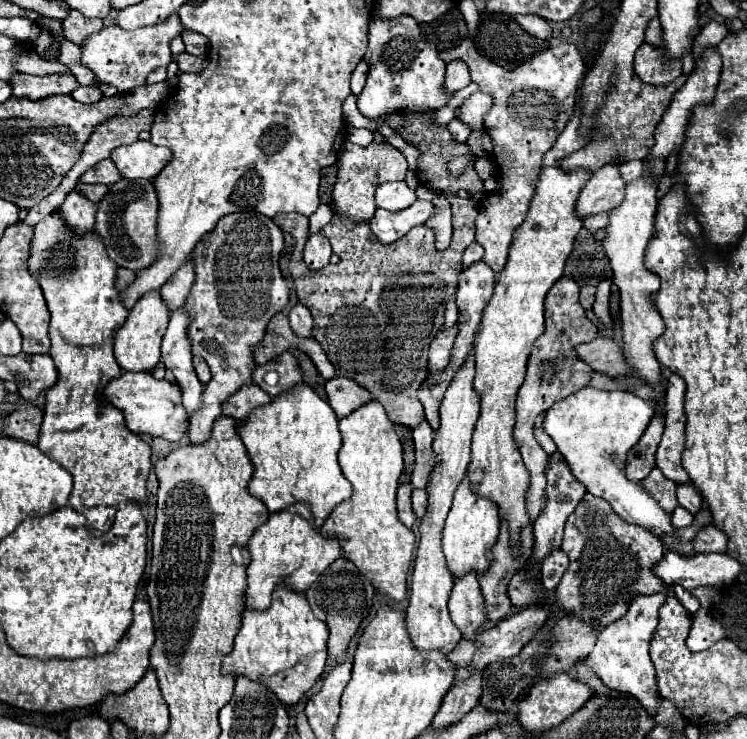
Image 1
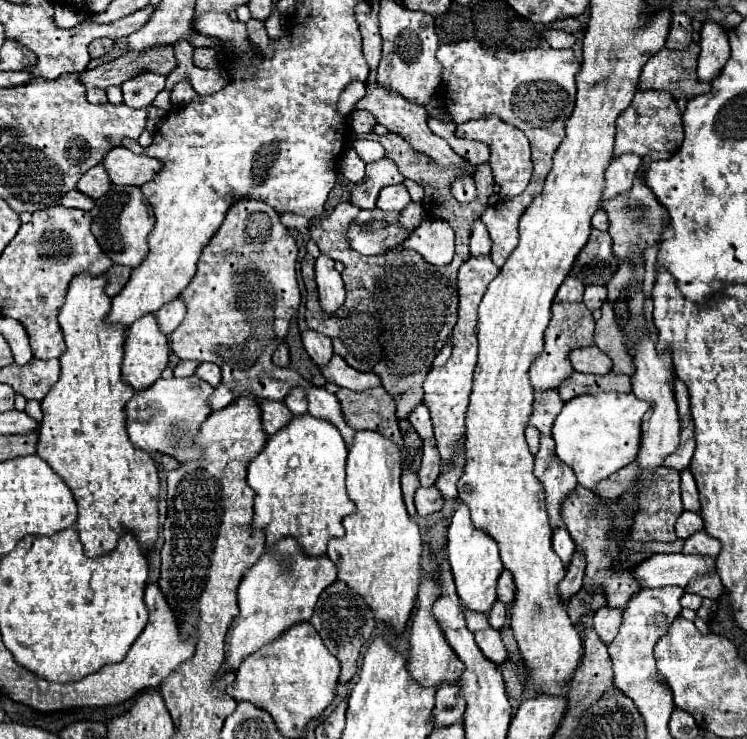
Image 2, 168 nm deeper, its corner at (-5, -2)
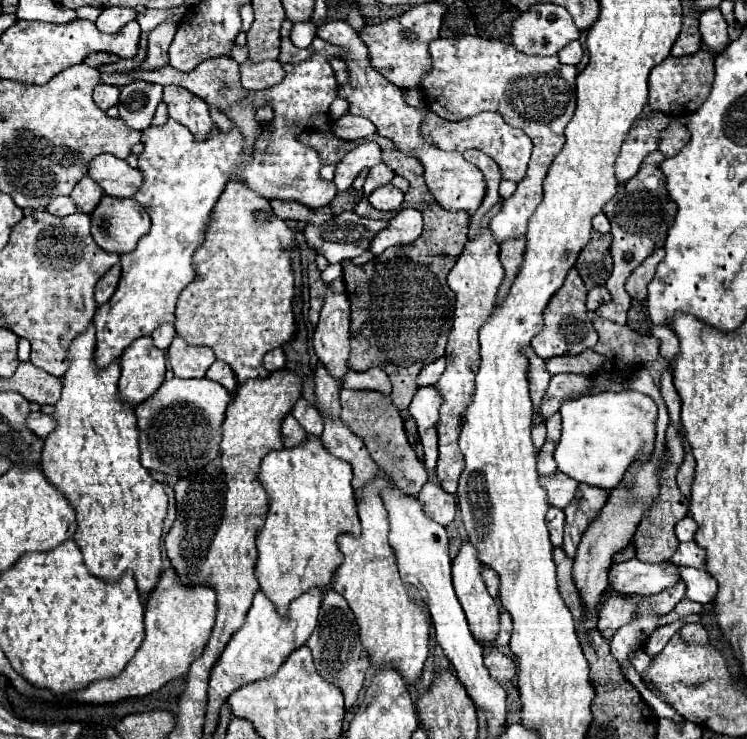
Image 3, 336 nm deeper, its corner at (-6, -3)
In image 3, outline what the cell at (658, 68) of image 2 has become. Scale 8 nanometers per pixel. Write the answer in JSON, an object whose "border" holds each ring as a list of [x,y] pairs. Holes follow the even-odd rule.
{"border":[[[697,51],[687,57],[669,55],[661,65],[653,67],[649,77],[649,107],[653,111],[663,111],[667,115],[691,115],[703,105],[711,93],[713,83],[713,55],[707,51]]]}

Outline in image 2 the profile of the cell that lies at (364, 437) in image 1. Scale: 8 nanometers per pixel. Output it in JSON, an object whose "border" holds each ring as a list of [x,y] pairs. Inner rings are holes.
{"border":[[[358,430],[354,434],[354,442],[348,446],[346,460],[346,488],[348,496],[356,504],[356,512],[348,514],[342,524],[346,534],[342,538],[330,538],[328,542],[328,558],[338,566],[338,580],[346,582],[354,588],[364,602],[372,608],[376,620],[388,622],[396,632],[402,632],[410,612],[414,608],[414,600],[420,584],[420,560],[422,560],[422,538],[418,524],[410,520],[400,492],[400,474],[402,474],[402,454],[400,448],[390,442],[386,436],[376,430]]]}

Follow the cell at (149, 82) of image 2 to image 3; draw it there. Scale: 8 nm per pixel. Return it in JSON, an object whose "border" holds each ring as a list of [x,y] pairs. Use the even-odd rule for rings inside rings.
{"border":[[[135,81],[121,87],[121,97],[117,103],[119,119],[127,123],[127,127],[143,131],[151,125],[157,105],[161,103],[163,87],[147,81]]]}

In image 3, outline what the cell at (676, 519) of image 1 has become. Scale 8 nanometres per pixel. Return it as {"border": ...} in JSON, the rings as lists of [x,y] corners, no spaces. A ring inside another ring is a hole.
{"border":[[[687,515],[685,519],[681,519],[677,525],[675,525],[675,535],[679,541],[693,541],[693,535],[697,531],[697,523],[693,521],[691,515]]]}

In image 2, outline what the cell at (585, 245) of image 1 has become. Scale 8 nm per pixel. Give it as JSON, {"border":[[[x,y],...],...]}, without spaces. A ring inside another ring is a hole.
{"border":[[[592,230],[590,240],[576,256],[570,276],[578,278],[582,284],[608,284],[614,276],[620,260],[612,252],[612,238],[608,232]]]}

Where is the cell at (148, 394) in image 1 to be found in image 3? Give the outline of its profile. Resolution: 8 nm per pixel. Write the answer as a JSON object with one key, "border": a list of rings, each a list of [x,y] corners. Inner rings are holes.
{"border":[[[173,377],[171,381],[165,381],[153,397],[149,397],[145,403],[141,403],[135,409],[141,465],[149,471],[159,471],[165,475],[177,473],[185,477],[191,471],[211,463],[219,455],[219,443],[223,435],[221,423],[225,419],[229,403],[231,403],[229,391],[205,377],[203,379]],[[165,411],[175,411],[175,413],[165,413]]]}

